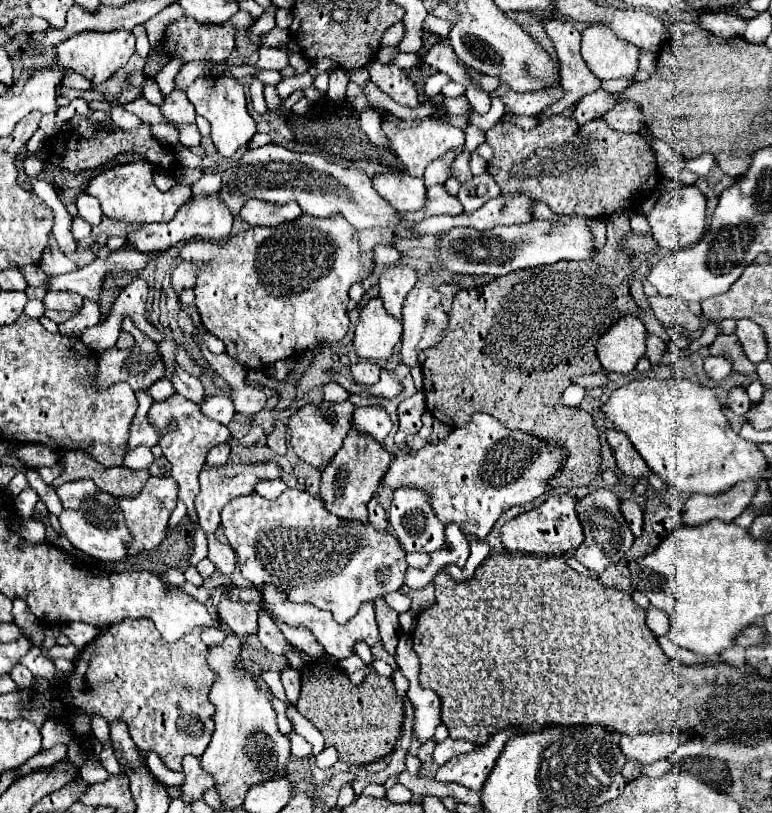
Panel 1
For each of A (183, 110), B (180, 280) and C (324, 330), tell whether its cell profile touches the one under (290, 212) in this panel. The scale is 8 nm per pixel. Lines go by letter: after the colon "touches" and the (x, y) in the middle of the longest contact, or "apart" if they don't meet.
A: apart
B: apart
C: touches (277, 224)

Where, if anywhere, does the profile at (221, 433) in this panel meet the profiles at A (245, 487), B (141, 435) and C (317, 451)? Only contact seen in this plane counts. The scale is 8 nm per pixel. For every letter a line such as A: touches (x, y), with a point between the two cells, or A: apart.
A: touches (195, 499)
B: touches (153, 425)
C: apart

